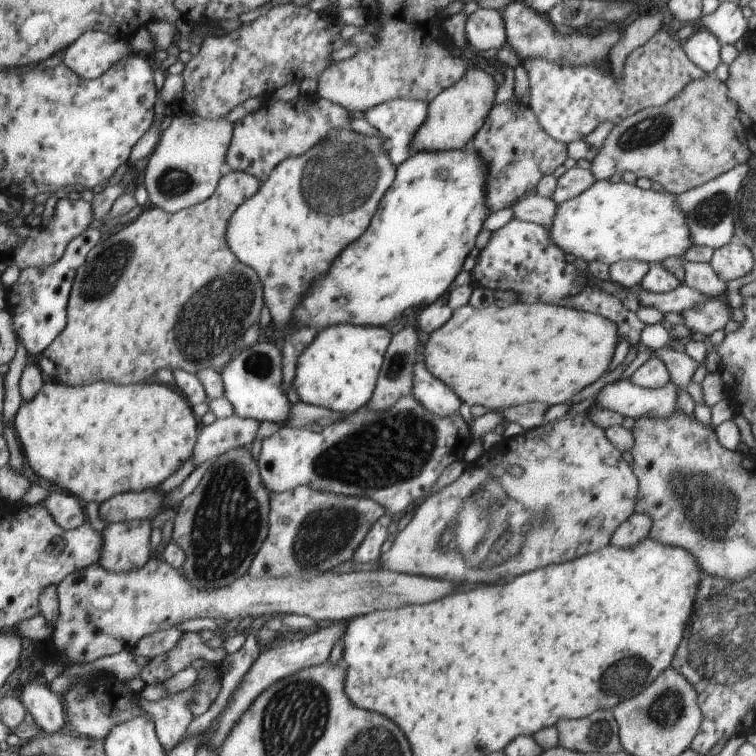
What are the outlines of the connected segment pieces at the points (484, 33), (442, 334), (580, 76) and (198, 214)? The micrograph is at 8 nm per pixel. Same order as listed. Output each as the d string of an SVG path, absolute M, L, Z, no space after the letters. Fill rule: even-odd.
M478 9L469 15L465 34L470 46L478 51L500 49L507 42L503 14L498 9Z
M522 302L509 304L510 306L506 306L506 308L489 305L488 308L482 308L482 310L478 310L478 308L472 307L469 304L458 308L458 310L453 311L453 315L444 326L431 332L428 342L424 345L423 353L428 370L434 376L442 379L442 382L447 384L458 395L461 402L466 402L470 406L480 404L480 406L485 406L488 411L496 411L504 407L514 406L514 404L528 404L528 402L542 402L546 406L550 406L566 402L566 400L578 394L586 386L594 384L602 374L607 372L614 356L614 350L616 350L619 342L618 325L615 322L611 322L605 316L578 310L572 306L551 305L548 303L528 304Z
M660 29L646 44L633 50L624 61L624 72L616 79L611 70L608 73L592 65L570 67L564 64L562 67L544 59L527 59L522 63L528 72L531 96L528 105L537 116L542 128L552 137L561 143L570 143L575 140L582 140L590 132L607 120L617 125L625 118L636 114L646 107L665 105L673 99L682 89L693 80L706 76L706 73L698 68L685 53L680 42L672 32Z
M227 170L220 177L214 194L204 202L182 209L174 214L167 213L158 207L148 208L148 210L142 211L136 220L125 225L122 230L111 232L114 236L110 236L106 242L100 241L96 244L86 255L86 262L76 271L67 304L67 325L42 354L42 356L50 358L52 362L56 363L57 374L52 380L70 385L92 384L92 382L98 382L98 380L108 380L108 382L114 382L114 384L128 384L128 382L144 382L160 368L170 368L170 370L182 368L182 370L188 370L192 374L196 374L199 370L205 368L213 368L220 373L229 363L229 360L244 348L242 340L244 332L258 320L262 307L265 305L261 280L254 274L254 270L242 266L242 263L236 260L236 256L232 254L226 240L231 216L243 202L254 196L260 187L261 182L255 176L242 171ZM230 274L236 274L236 276L232 276L232 282L226 282L226 286L224 286L224 282L220 282L220 288L208 288L218 278L226 280Z

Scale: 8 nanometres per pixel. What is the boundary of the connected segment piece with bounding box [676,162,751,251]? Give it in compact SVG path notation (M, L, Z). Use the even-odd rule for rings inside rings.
M751 162L741 164L727 173L709 180L702 186L676 195L677 203L687 216L687 223L690 227L693 244L710 246L715 251L717 248L735 240L735 216L733 214L737 208L738 190L740 190L742 181L746 178L750 168Z

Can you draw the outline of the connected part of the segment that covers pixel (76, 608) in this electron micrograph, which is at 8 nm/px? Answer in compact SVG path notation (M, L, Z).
M152 556L142 568L121 573L108 572L97 562L82 570L75 570L57 584L59 613L54 626L52 645L57 653L63 655L70 664L84 664L84 662L94 662L122 651L132 653L138 639L142 636L171 629L176 624L191 618L212 618L216 621L225 618L229 621L237 616L260 617L275 613L278 617L298 614L310 616L317 622L328 620L328 622L340 623L374 611L398 608L404 604L426 604L426 602L432 602L450 594L454 586L464 585L396 571L350 572L341 575L328 571L307 581L284 576L271 579L252 578L246 573L231 585L206 592L194 588L183 575L182 570L172 568L158 556Z

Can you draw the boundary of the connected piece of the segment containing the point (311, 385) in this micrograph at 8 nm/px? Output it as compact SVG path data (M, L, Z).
M345 324L322 329L297 360L293 385L299 400L344 415L368 404L392 337L388 327Z

